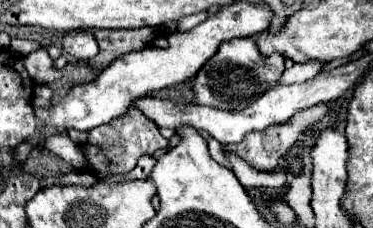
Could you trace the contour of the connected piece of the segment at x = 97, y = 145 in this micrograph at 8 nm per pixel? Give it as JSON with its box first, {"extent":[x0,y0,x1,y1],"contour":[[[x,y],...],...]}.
{"extent":[79,107,167,179],"contour":[[[129,107],[127,115],[121,115],[119,119],[113,119],[111,123],[99,125],[91,131],[87,131],[87,141],[79,145],[79,149],[83,151],[85,159],[87,159],[87,171],[104,179],[110,175],[123,175],[129,173],[137,159],[141,155],[153,155],[157,149],[167,147],[167,139],[159,133],[157,125],[153,121],[149,121],[139,109]]]}

